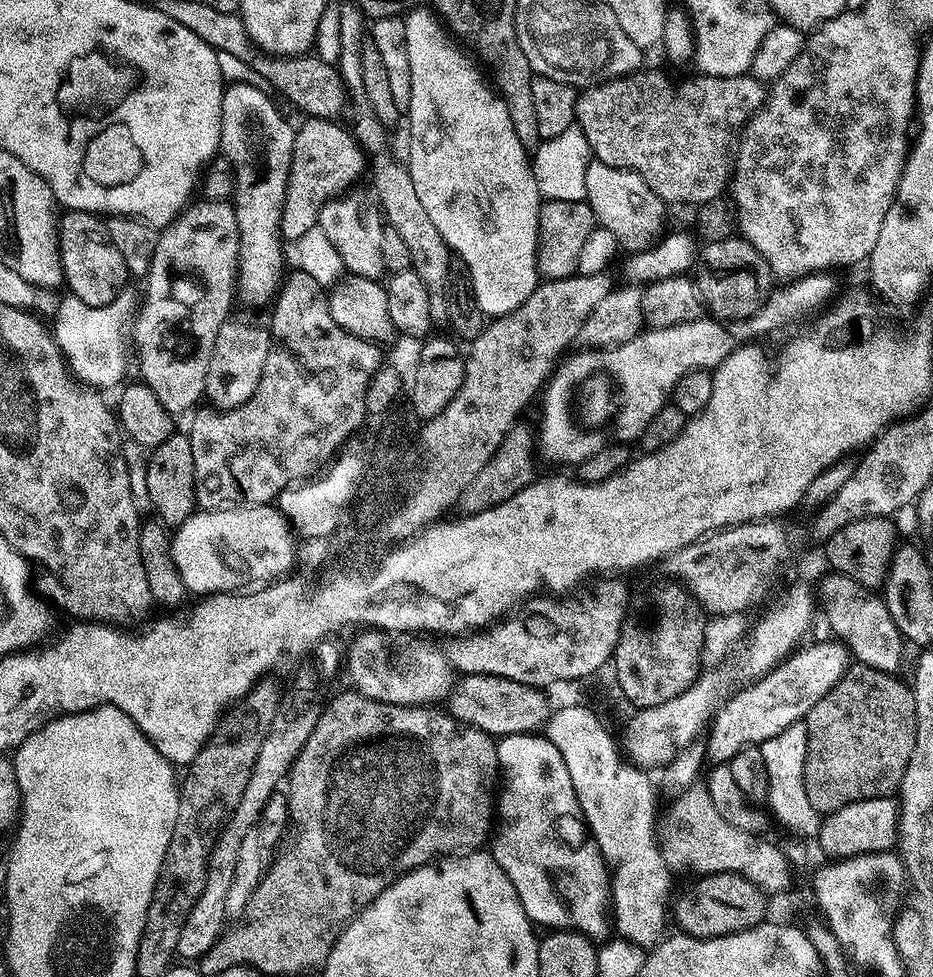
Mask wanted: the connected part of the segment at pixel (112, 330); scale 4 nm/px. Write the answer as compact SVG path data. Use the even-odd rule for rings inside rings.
M125 290L106 306L86 306L76 296L65 295L65 300L56 308L56 321L50 324L50 331L60 353L64 356L64 363L81 385L92 390L121 387L120 379L126 375L126 368L120 364L120 359L126 356L124 349L124 327L129 327L134 311L138 306L138 296Z

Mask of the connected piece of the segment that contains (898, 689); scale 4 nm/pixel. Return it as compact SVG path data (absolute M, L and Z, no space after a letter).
M853 663L844 671L844 677L827 692L814 706L806 717L806 766L804 767L804 781L806 782L806 798L810 798L810 806L821 814L837 812L842 806L850 806L854 802L862 802L870 798L892 796L899 789L902 774L906 774L906 765L910 762L910 753L914 750L914 734L916 733L916 719L914 718L914 694L907 683L899 680L899 675L874 670L865 664Z

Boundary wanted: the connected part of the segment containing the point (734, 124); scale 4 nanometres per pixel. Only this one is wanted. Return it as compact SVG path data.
M637 70L630 72L626 76L617 76L616 79L607 81L603 84L593 84L581 91L576 97L576 124L586 134L586 142L590 146L593 157L600 160L606 166L615 168L625 168L628 172L638 174L654 194L664 201L665 205L672 204L691 204L697 206L702 203L710 202L725 195L726 189L730 184L730 160L724 157L724 139L737 130L743 129L748 123L749 117L753 115L764 104L766 88L761 81L756 80L750 74L735 76L734 78L714 78L703 74L691 74L685 80L680 80L675 84L664 72L644 72Z

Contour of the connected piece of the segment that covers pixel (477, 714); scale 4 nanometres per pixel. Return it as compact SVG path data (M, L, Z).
M463 675L450 692L450 714L456 720L496 738L510 733L534 732L544 726L550 715L545 696L541 689L528 687L514 679L497 675Z

